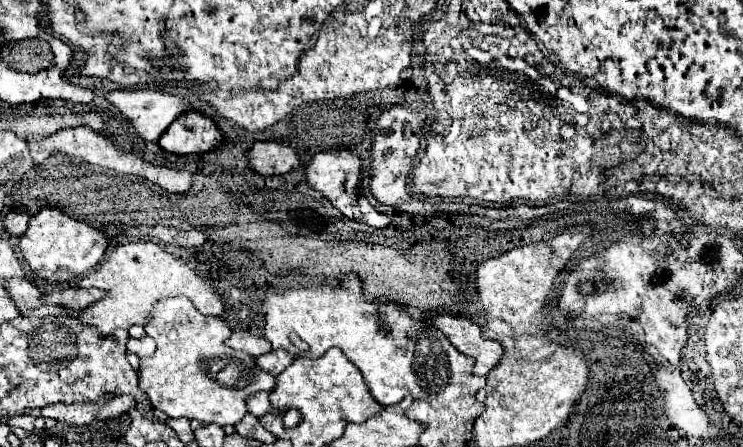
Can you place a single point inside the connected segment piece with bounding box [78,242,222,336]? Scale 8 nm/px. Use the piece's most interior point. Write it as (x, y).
(135, 276)

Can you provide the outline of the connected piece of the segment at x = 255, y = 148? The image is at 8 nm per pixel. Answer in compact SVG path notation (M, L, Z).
M254 142L248 152L248 166L250 170L270 176L270 174L286 174L300 162L298 154L282 146L278 142Z

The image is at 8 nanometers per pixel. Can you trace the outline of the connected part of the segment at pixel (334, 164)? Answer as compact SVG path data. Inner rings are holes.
M330 150L330 152L316 152L310 162L304 166L304 174L306 174L306 184L318 192L322 192L322 196L326 200L330 200L330 204L334 208L340 210L342 216L356 220L356 222L364 222L372 228L386 228L392 220L386 214L376 212L374 206L370 206L368 200L362 200L362 190L360 190L360 168L362 162L360 158L350 152L350 150Z

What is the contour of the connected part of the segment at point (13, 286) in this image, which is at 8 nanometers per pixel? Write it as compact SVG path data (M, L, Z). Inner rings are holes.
M24 278L18 280L6 280L6 290L10 292L10 298L18 304L18 310L22 316L58 316L58 314L68 314L66 308L60 306L50 306L40 298L40 290L26 282Z

